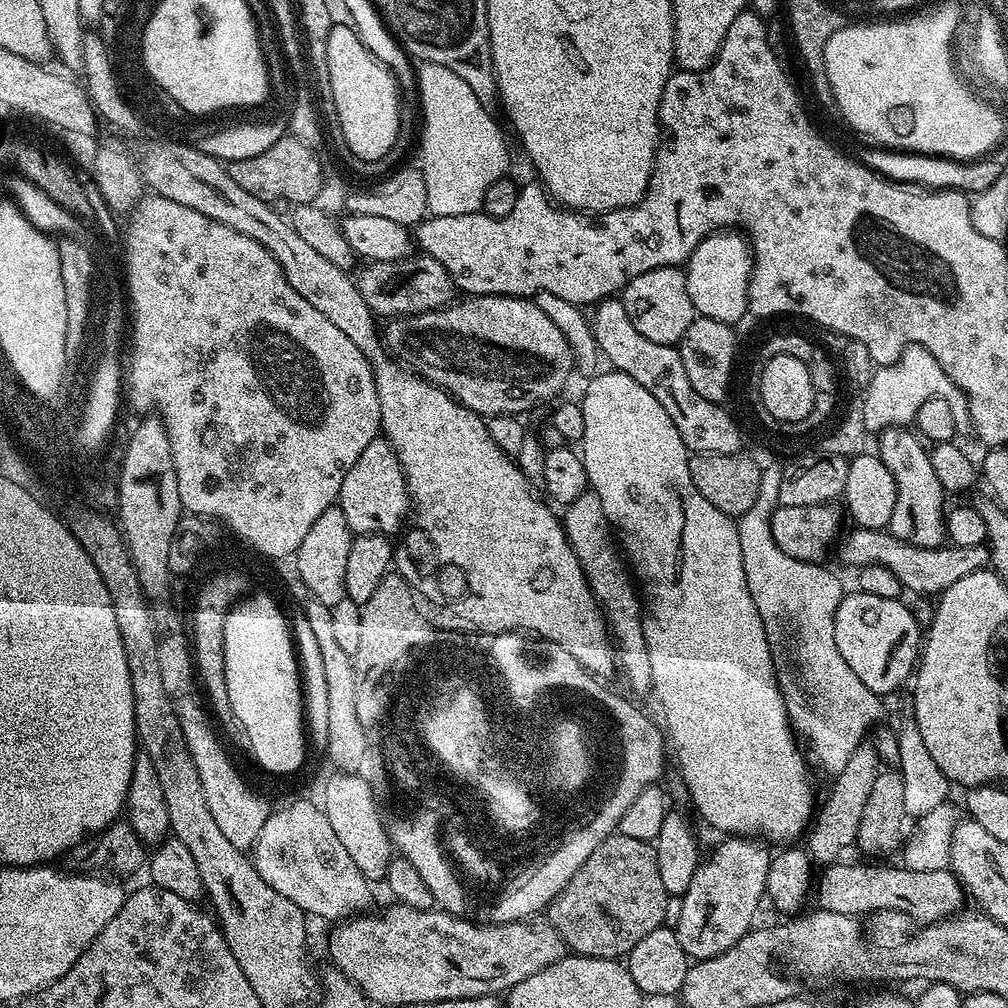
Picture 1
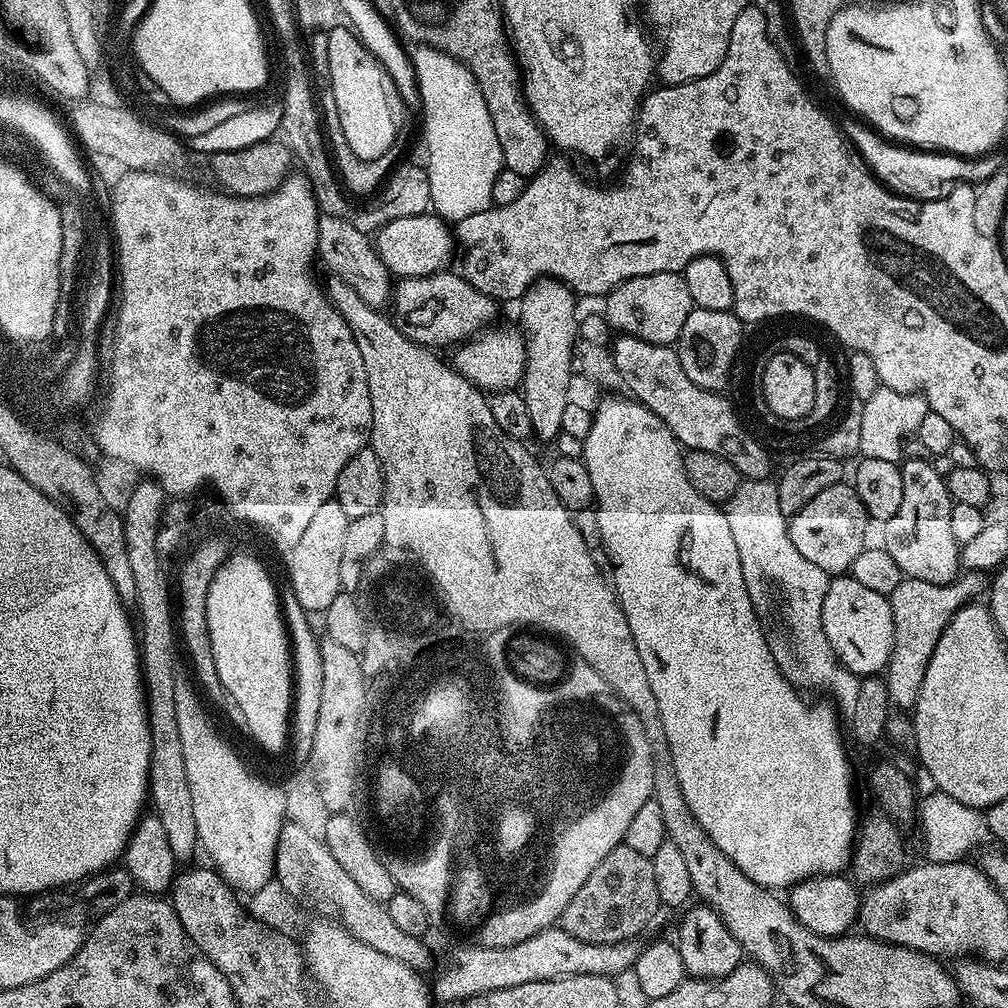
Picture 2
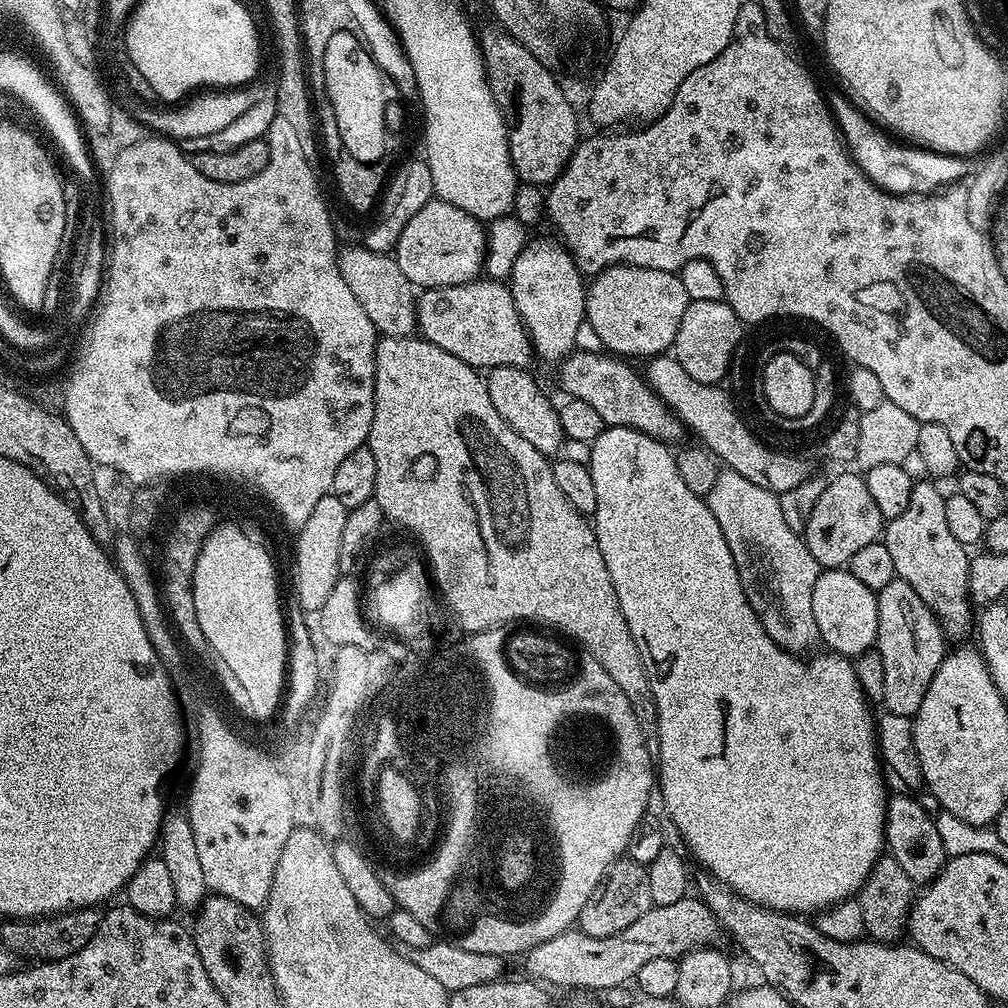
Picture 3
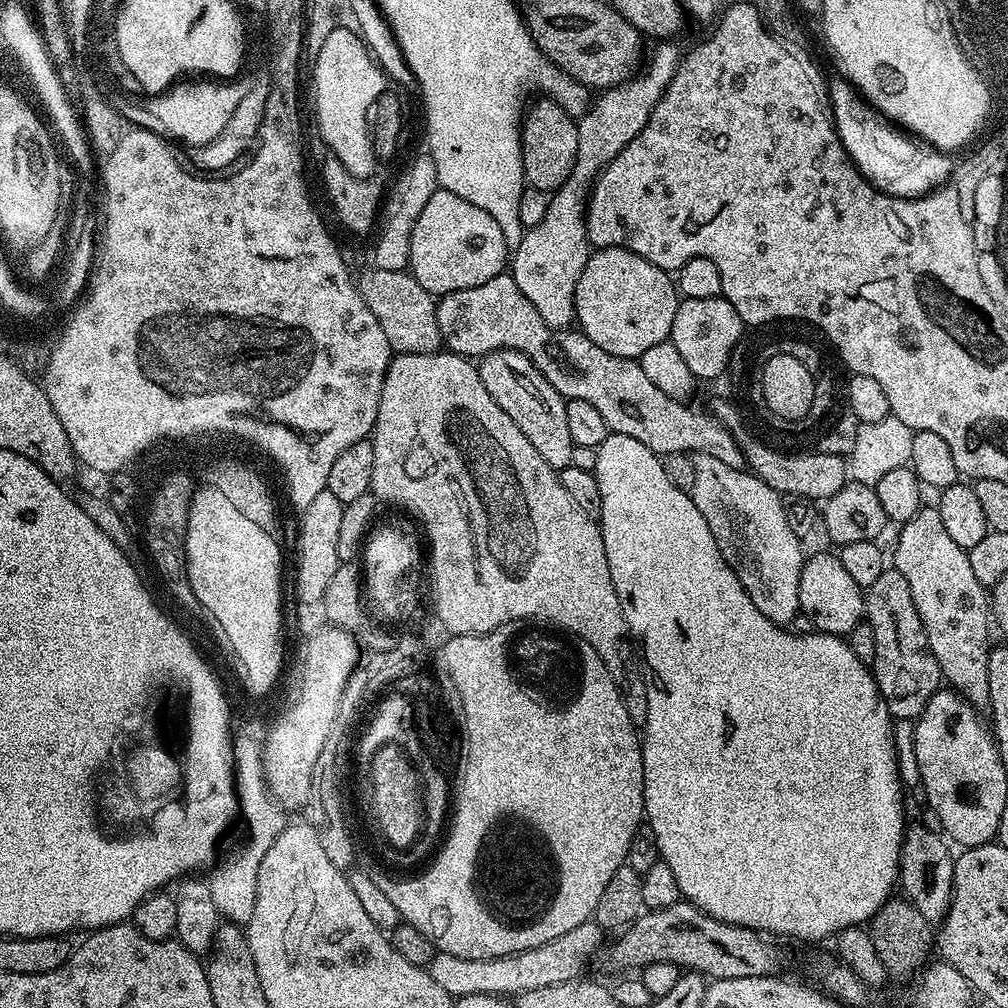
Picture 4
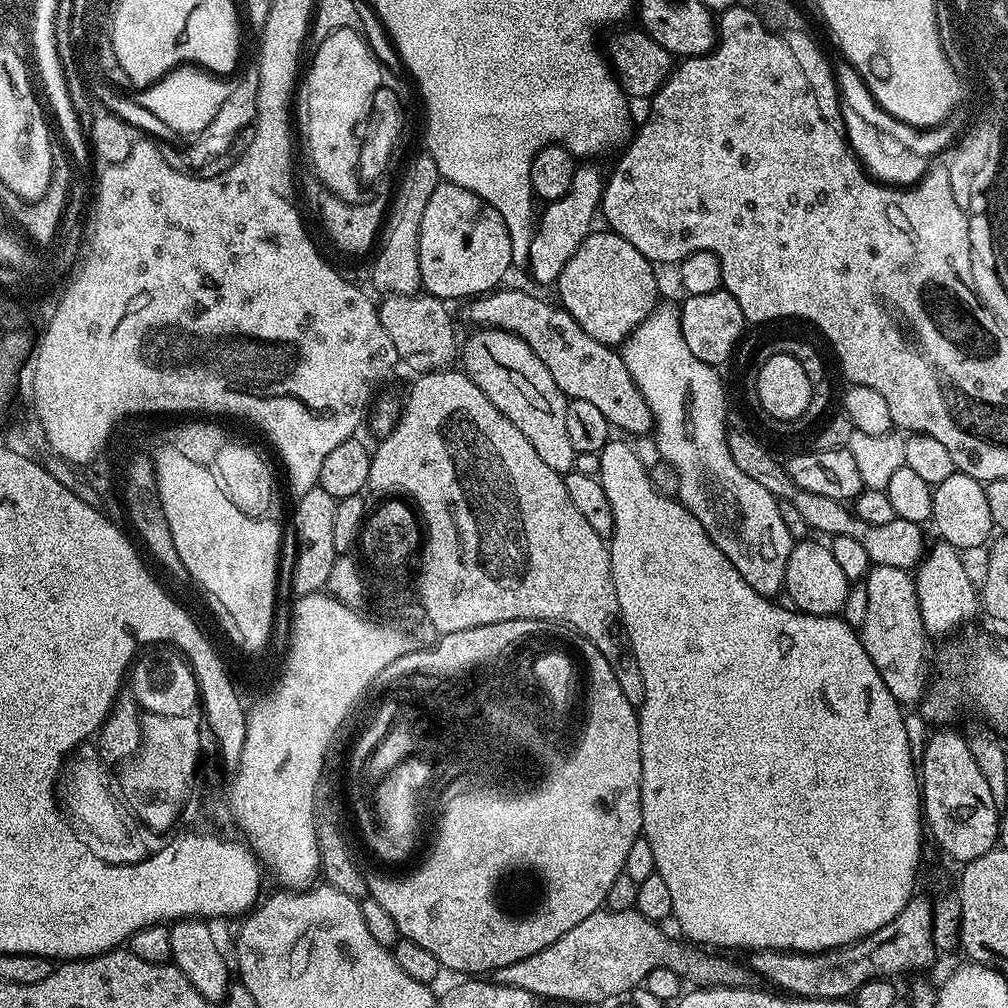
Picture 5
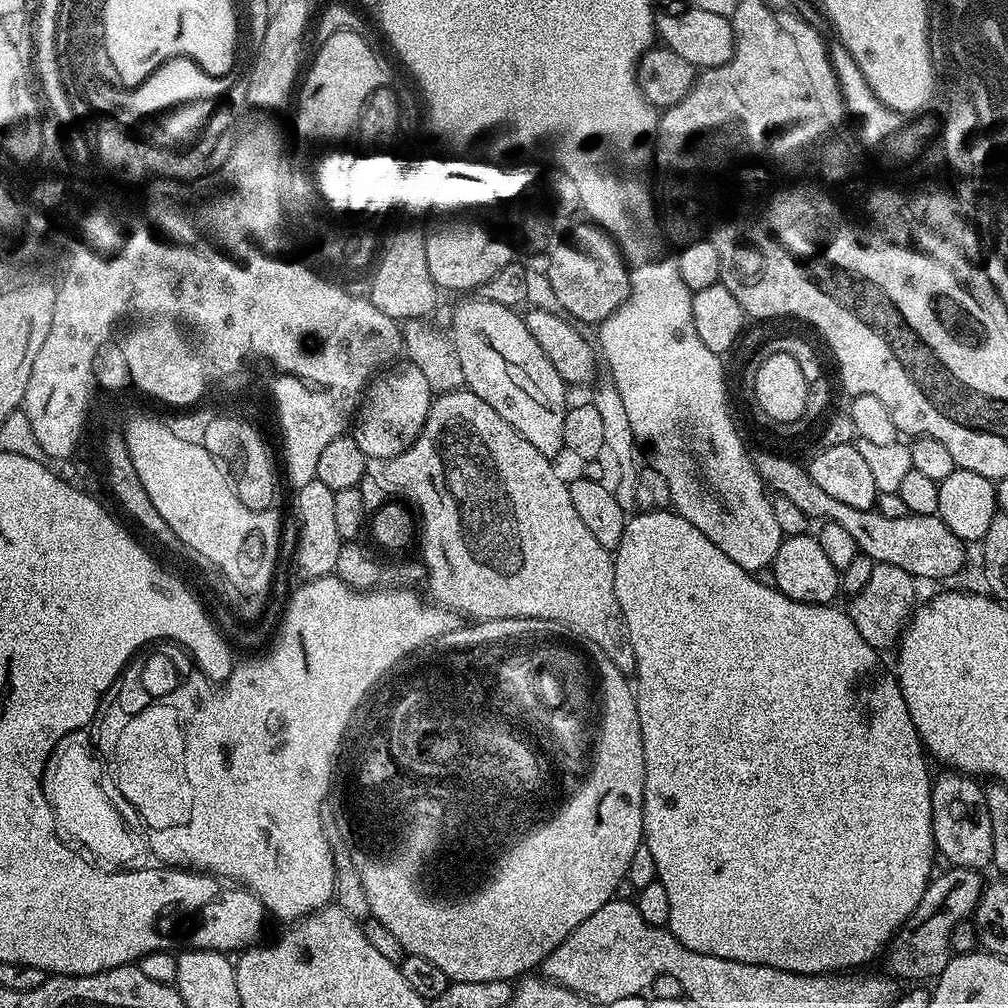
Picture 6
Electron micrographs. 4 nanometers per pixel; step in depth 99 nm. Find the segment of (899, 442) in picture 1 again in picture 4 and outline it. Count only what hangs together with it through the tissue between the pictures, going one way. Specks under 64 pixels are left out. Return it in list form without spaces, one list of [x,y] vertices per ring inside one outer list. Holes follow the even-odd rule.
[[[921,507],[910,522],[906,522],[896,536],[896,549],[890,552],[890,560],[894,563],[894,571],[906,578],[906,586],[910,586],[910,598],[914,598],[914,610],[918,610],[918,618],[922,618],[922,626],[926,630],[926,642],[934,654],[940,667],[940,675],[949,689],[955,690],[977,710],[990,709],[990,674],[988,673],[988,620],[990,624],[990,596],[985,585],[980,583],[977,565],[970,557],[969,549],[953,542],[946,526],[942,522],[939,507]]]

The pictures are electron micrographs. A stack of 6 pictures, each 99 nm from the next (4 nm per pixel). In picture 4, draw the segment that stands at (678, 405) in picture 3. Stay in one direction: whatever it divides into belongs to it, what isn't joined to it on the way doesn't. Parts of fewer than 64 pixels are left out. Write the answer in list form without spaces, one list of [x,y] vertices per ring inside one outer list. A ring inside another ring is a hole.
[[[728,398],[716,400],[713,402],[712,408],[710,407],[711,415],[721,420],[731,432],[736,433],[736,440],[744,452],[747,467],[759,480],[766,482],[766,486],[770,486],[784,496],[805,496],[806,499],[813,502],[827,502],[831,496],[838,494],[838,490],[842,490],[844,485],[849,483],[848,462],[845,457],[821,454],[792,459],[792,457],[771,455],[765,451],[765,448],[760,448],[759,444],[751,443],[745,435],[738,433],[736,415],[731,409],[733,405],[732,400]]]

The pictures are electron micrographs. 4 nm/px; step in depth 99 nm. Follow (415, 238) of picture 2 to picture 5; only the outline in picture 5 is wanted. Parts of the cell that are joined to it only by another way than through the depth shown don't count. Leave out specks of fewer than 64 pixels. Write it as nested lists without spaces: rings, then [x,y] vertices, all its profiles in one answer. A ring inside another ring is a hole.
[[[440,183],[422,210],[418,262],[423,291],[445,302],[493,291],[510,272],[512,244],[502,218],[481,196],[457,184]]]

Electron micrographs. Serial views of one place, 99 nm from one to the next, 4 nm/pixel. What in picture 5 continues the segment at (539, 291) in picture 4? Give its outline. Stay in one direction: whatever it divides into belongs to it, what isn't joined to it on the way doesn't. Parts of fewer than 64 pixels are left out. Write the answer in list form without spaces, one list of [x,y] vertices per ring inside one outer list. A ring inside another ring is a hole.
[[[584,162],[579,165],[572,179],[572,188],[566,190],[566,194],[562,194],[562,198],[547,201],[543,205],[544,213],[540,212],[538,219],[535,221],[535,232],[533,241],[530,242],[528,272],[540,284],[555,285],[556,279],[562,274],[562,266],[566,266],[566,262],[570,262],[570,258],[574,258],[574,250],[578,250],[578,246],[582,246],[582,242],[593,231],[594,224],[592,219],[597,219],[598,209],[600,207],[600,198],[604,194],[605,173],[599,172],[595,168],[595,163]]]

